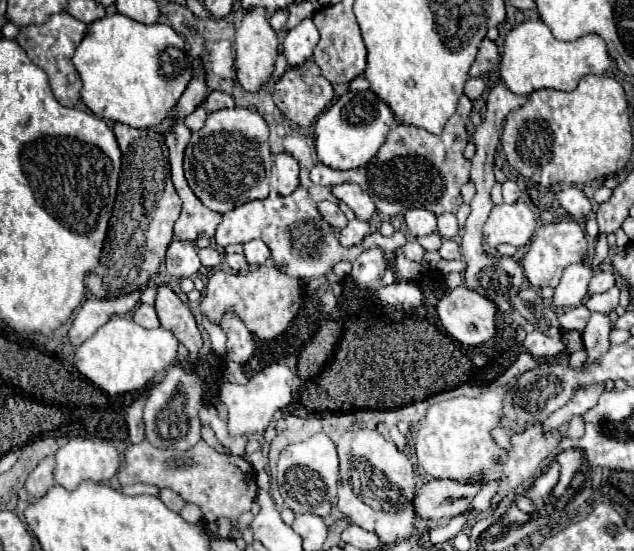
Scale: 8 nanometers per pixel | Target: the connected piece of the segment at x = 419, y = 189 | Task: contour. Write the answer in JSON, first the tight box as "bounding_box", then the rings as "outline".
{"bounding_box":[310,95,472,217],"outline":[[[462,95],[458,101],[456,113],[448,119],[440,135],[426,133],[426,129],[418,129],[416,125],[396,123],[390,129],[388,139],[380,147],[374,161],[370,161],[368,165],[350,169],[350,171],[340,171],[340,169],[330,169],[322,163],[316,163],[310,171],[310,179],[312,183],[326,185],[326,187],[348,183],[348,181],[358,183],[364,191],[368,191],[378,211],[390,217],[414,207],[428,209],[436,215],[456,213],[458,207],[462,205],[460,187],[470,179],[470,161],[464,159],[462,155],[468,143],[466,123],[468,123],[470,111],[472,111],[472,101],[466,95]]]}

